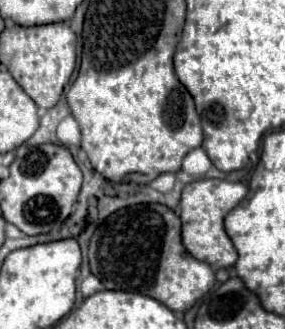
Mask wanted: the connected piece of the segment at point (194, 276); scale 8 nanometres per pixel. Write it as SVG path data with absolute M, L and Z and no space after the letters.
M137 204L111 214L95 232L89 246L91 272L101 280L107 290L139 292L163 302L173 312L189 310L197 300L201 300L215 282L215 272L207 262L193 258L181 244L181 220L179 216L163 204Z

